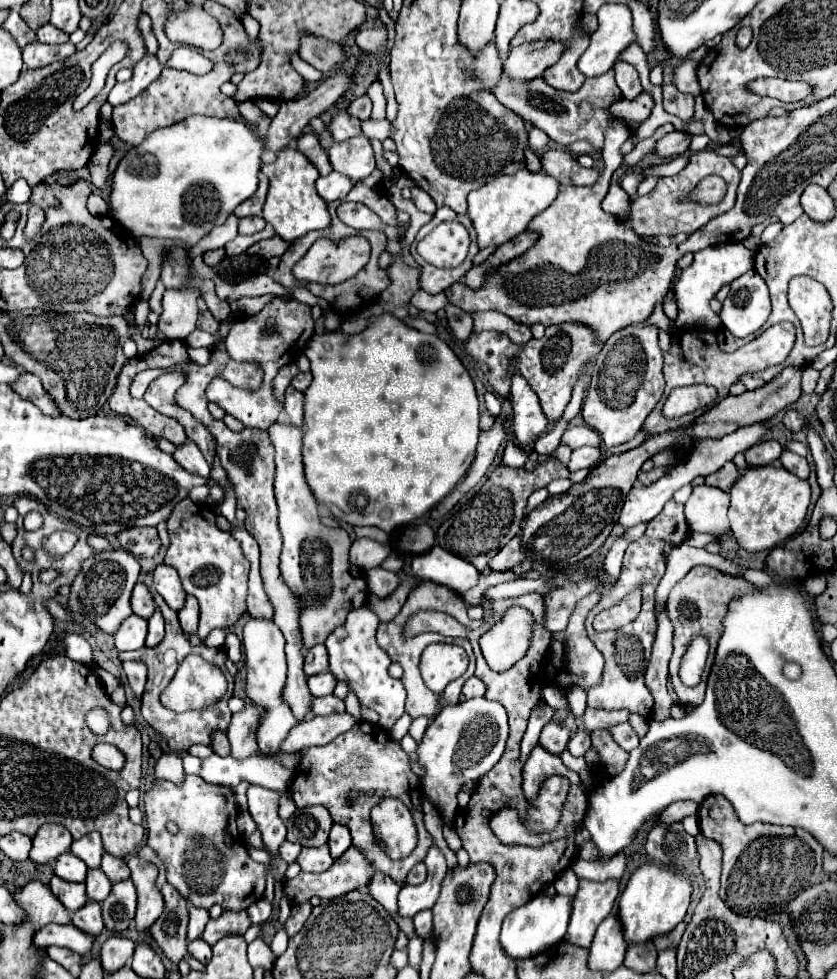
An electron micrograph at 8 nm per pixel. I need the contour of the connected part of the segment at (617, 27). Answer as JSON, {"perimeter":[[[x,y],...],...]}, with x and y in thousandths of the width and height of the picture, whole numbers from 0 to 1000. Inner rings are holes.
{"perimeter":[[[723,5],[713,11],[716,28],[706,36],[706,46],[694,56],[689,68],[699,79],[716,79],[732,68],[742,50],[749,46],[744,32],[754,32],[754,44],[759,34],[754,30],[754,11],[747,5]]]}

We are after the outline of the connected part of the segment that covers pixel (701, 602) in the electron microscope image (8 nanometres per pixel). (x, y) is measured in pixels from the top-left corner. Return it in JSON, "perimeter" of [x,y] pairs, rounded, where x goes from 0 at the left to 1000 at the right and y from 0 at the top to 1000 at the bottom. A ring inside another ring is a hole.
{"perimeter":[[[833,577],[828,579],[814,593],[809,593],[799,606],[799,612],[797,612],[797,626],[799,626],[799,632],[804,636],[804,671],[799,675],[798,688],[799,694],[811,716],[814,718],[828,718],[828,720],[838,720],[840,718],[840,712],[842,712],[842,700],[845,700],[846,691],[848,688],[854,667],[857,663],[857,657],[864,649],[864,632],[871,624],[871,616],[885,606],[885,600],[890,600],[890,606],[895,602],[900,602],[900,598],[890,591],[881,591],[881,589],[871,589],[852,579],[842,579],[842,577]],[[830,647],[840,647],[845,649],[847,653],[847,669],[843,675],[842,684],[840,687],[840,696],[835,702],[818,702],[814,696],[811,696],[811,675],[816,671],[816,663],[821,661],[821,655],[826,651],[830,651]]]}

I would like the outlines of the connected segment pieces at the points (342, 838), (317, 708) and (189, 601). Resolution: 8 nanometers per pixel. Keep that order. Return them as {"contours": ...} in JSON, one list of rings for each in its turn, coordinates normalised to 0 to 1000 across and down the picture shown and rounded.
{"contours":[[[[398,843],[395,845],[395,853],[393,853],[393,867],[395,867],[395,875],[407,875],[417,865],[419,865],[419,851],[412,843]]],[[[391,710],[391,712],[374,712],[372,714],[372,726],[376,730],[395,730],[395,728],[410,728],[412,720],[407,714],[403,714],[400,710]]],[[[223,608],[221,620],[214,624],[214,634],[216,634],[216,642],[221,647],[233,647],[235,634],[238,634],[238,616],[233,614],[233,610]]]]}

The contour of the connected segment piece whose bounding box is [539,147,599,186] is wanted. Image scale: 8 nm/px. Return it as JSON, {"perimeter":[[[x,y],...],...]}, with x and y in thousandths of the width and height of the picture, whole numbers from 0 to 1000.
{"perimeter":[[[670,150],[651,152],[649,160],[644,158],[644,162],[646,162],[649,175],[663,181],[670,190],[708,189],[716,181],[711,173],[694,171],[689,162],[682,160],[680,155]]]}

